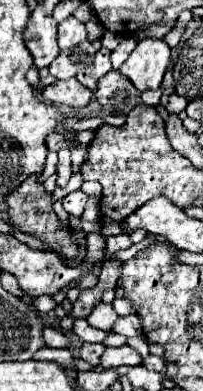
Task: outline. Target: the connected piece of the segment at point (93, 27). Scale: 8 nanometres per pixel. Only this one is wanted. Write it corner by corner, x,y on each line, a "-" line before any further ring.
96,19
87,22
85,24
85,27
88,32
87,38
89,42
93,42
96,39
100,39
105,32
104,27
102,28
102,25

